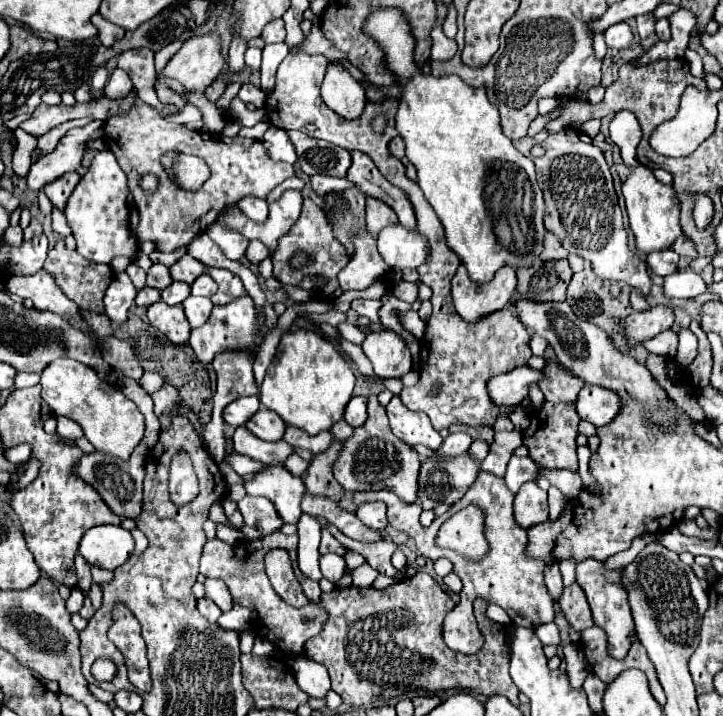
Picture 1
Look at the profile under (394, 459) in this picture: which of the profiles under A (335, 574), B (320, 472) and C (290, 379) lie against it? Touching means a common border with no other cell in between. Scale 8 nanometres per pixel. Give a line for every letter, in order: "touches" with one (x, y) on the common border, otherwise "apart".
A: apart
B: touches (335, 476)
C: touches (366, 415)

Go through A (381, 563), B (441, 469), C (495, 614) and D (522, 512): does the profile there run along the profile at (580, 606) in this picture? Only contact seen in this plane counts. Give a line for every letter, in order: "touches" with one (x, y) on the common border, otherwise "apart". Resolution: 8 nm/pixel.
A: apart
B: apart
C: apart
D: apart

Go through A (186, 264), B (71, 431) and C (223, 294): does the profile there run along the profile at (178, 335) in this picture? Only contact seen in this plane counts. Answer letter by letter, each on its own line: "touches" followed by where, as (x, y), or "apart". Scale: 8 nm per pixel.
A: apart
B: apart
C: apart

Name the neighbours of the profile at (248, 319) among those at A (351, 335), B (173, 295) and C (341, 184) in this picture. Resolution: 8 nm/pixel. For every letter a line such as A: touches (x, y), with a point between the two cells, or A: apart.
A: apart
B: apart
C: apart

